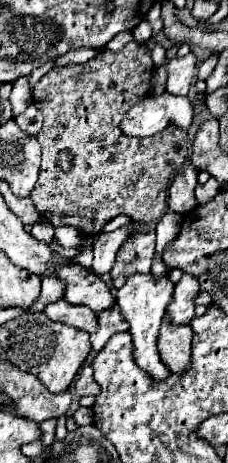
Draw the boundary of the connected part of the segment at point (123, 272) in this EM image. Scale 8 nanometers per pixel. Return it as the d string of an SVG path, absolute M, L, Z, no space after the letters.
M137 232L123 242L117 252L115 266L111 268L113 286L121 288L129 276L147 274L151 270L155 250L155 232Z

